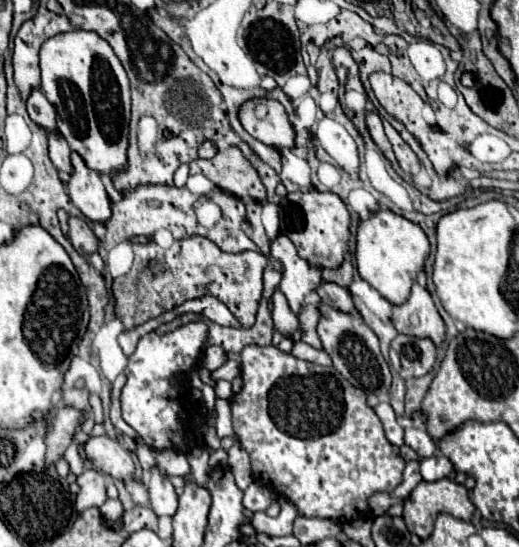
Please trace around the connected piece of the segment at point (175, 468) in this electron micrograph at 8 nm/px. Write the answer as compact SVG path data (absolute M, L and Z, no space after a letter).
M158 450L156 452L156 464L168 476L186 476L190 472L190 464L188 464L186 456L178 450Z

